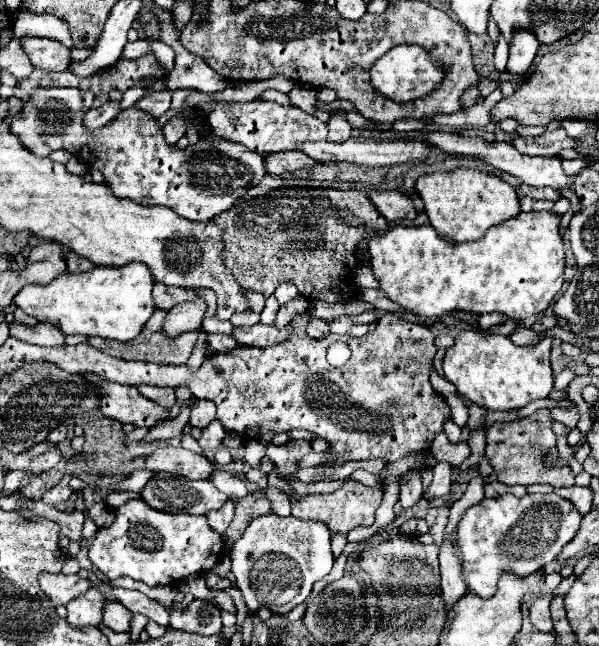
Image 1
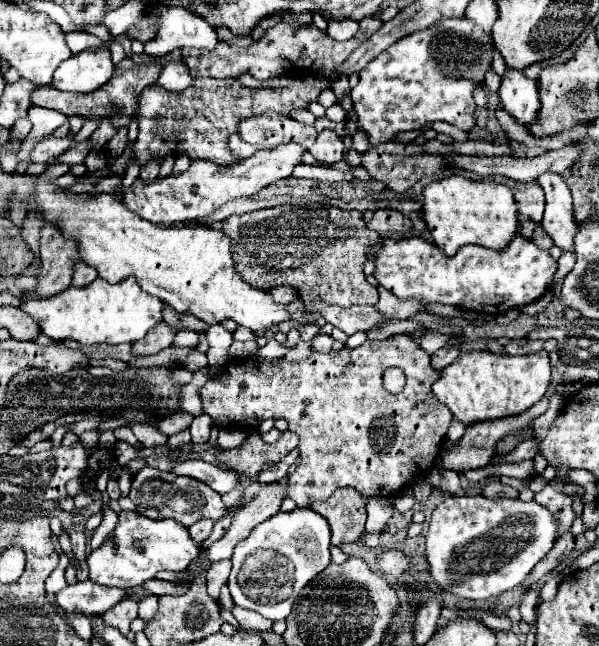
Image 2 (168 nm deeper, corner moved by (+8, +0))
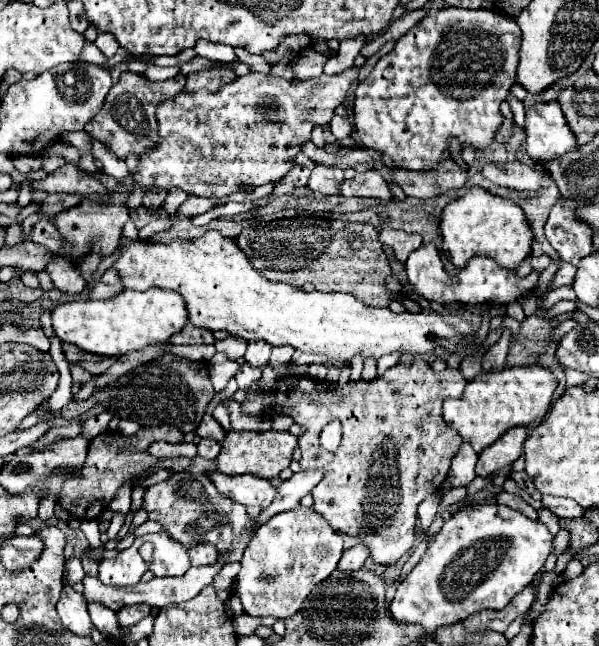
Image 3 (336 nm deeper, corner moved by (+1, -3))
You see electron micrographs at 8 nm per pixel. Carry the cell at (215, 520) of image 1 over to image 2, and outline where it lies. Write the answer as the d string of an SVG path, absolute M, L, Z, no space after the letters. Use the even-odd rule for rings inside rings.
M198 521L198 523L194 523L188 531L190 531L190 537L192 537L192 541L196 541L198 545L202 545L204 543L204 539L208 539L210 537L210 533L212 533L212 527L214 527L214 523L212 521Z

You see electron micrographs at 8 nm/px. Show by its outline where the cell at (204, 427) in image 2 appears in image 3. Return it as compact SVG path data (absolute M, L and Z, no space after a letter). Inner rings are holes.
M201 438L197 448L199 448L199 456L203 458L215 458L219 454L219 442L215 442L213 438Z

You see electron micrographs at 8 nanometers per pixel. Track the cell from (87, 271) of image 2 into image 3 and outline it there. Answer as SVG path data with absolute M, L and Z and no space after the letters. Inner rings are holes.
M109 268L101 278L99 282L89 290L89 298L97 298L97 300L107 300L115 294L119 294L123 290L123 286L119 284L119 278L117 278L117 272L113 268Z

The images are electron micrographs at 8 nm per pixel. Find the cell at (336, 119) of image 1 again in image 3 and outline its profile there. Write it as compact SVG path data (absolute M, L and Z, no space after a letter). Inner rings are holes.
M315 164L309 178L309 188L321 194L339 194L337 184L343 180L343 170L339 166L329 164Z

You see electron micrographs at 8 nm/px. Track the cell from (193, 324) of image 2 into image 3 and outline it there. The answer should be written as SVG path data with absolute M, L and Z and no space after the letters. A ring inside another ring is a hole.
M187 324L181 332L171 336L171 344L213 344L213 332Z

